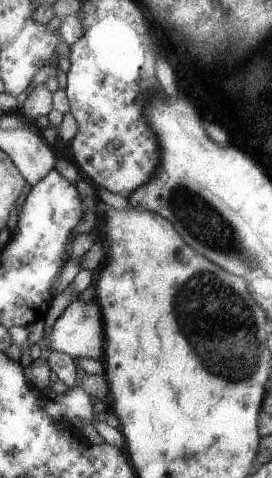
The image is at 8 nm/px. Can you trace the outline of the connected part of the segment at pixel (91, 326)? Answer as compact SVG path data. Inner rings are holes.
M77 298L55 320L52 328L51 332L47 334L47 344L52 351L65 352L72 358L89 357L89 359L95 359L95 361L103 363L105 336L102 311L97 301L86 302Z

